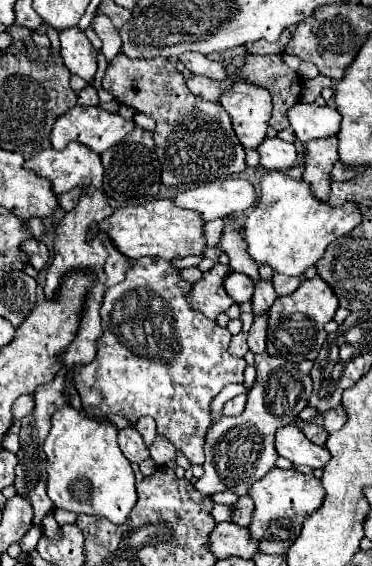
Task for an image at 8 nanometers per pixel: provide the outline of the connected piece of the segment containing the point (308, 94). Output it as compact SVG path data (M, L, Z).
M319 74L319 76L313 78L313 80L303 82L303 88L301 88L301 100L305 100L305 102L313 102L313 100L321 94L321 88L331 86L331 84L333 84L333 82L331 82L329 78L325 78L323 74Z

